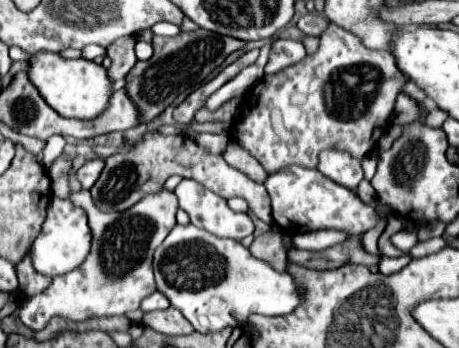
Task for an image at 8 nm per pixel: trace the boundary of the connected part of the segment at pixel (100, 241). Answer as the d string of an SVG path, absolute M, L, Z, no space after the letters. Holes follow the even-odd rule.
M165 189L143 197L127 211L111 213L101 211L93 203L89 191L71 193L69 199L87 211L89 227L93 233L91 251L75 271L55 277L45 291L29 297L21 295L19 319L33 331L45 329L53 317L85 321L91 317L111 317L137 311L141 301L155 291L153 251L163 243L167 233L177 223L177 197L173 191ZM111 275L119 275L119 279L111 279Z

